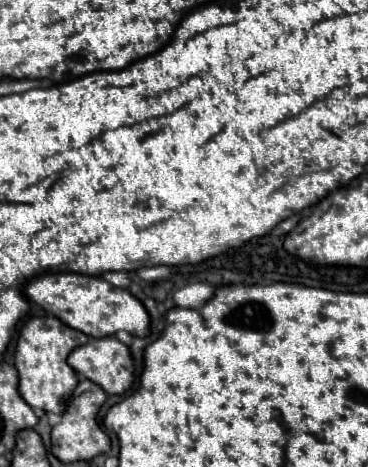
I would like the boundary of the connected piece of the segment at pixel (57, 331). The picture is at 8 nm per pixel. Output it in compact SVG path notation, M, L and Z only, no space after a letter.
M53 315L31 317L21 327L15 347L15 369L19 373L19 393L33 409L63 413L65 401L77 385L75 371L67 365L67 355L87 341L89 337L85 333L71 329Z

